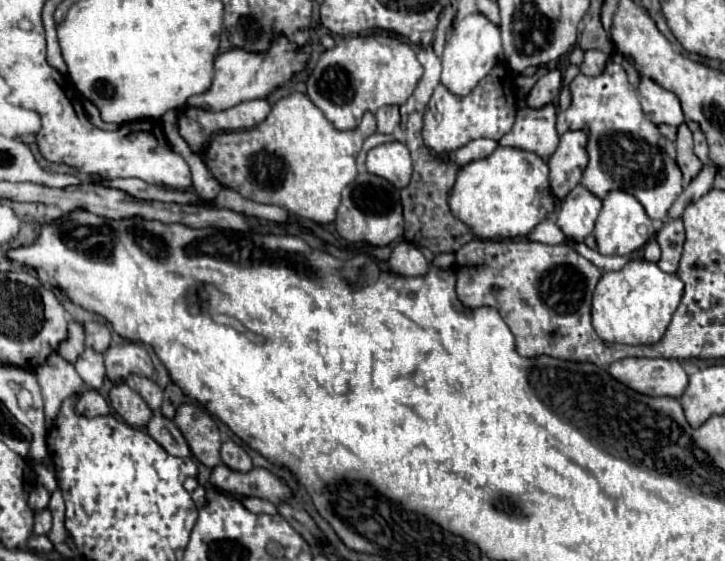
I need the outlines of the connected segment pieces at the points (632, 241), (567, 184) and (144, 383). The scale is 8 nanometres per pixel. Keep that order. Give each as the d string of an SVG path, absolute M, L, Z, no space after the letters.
M610 190L606 194L606 198L602 200L600 216L596 220L596 228L594 228L600 254L620 254L620 256L630 254L640 246L644 246L654 232L656 232L654 222L646 216L644 206L632 194L622 190Z
M568 130L560 136L560 144L556 152L548 158L550 164L550 186L558 200L580 182L582 172L588 164L586 152L588 132L586 130Z
M132 374L132 376L126 378L126 384L128 384L134 392L138 392L154 412L160 410L160 404L162 404L162 390L160 390L160 386L158 386L154 380Z

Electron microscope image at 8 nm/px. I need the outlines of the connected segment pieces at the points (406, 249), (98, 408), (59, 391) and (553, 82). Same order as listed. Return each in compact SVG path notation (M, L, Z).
M406 240L396 244L388 260L388 266L392 272L402 274L402 276L422 276L428 270L428 262L424 254Z
M86 390L86 392L82 392L82 396L80 396L78 404L76 404L76 412L80 416L94 418L94 416L108 414L110 408L108 408L108 402L96 390Z
M52 352L46 358L46 362L34 370L34 376L36 376L42 396L44 396L46 426L50 428L58 414L62 400L72 394L80 394L84 382L78 376L76 368L70 362L62 360L62 356L58 352Z
M550 70L546 76L538 78L534 88L528 94L528 106L530 108L542 108L550 104L554 98L558 98L562 90L562 74L560 70Z

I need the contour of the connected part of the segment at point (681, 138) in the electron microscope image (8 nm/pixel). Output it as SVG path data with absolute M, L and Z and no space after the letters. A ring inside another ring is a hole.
M682 122L678 126L678 138L676 138L676 150L678 150L678 166L684 174L684 180L690 182L702 168L702 162L696 158L694 154L694 144L692 144L692 132L686 126L686 122Z

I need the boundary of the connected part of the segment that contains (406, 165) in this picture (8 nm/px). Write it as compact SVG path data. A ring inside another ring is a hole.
M398 140L384 142L368 152L366 168L368 172L374 172L376 176L390 180L396 188L404 188L412 176L410 150L406 144Z

